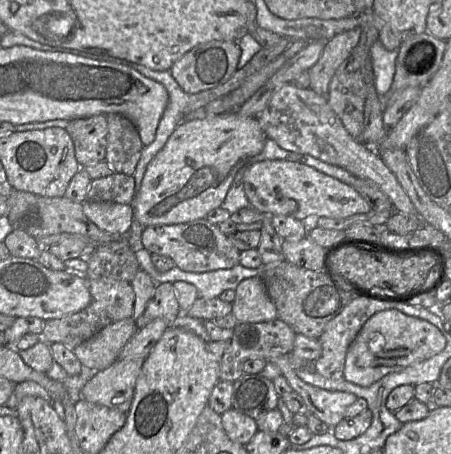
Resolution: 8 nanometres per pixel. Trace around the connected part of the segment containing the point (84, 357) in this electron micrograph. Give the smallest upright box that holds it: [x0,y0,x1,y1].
[73,318,138,371]

